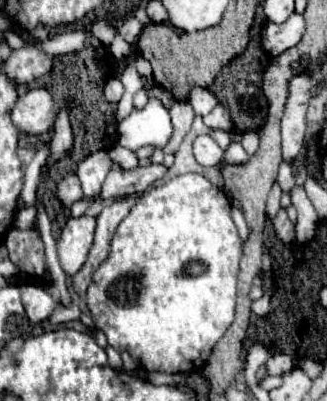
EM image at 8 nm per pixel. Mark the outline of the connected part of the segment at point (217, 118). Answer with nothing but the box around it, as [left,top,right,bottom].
[204,107,232,131]

